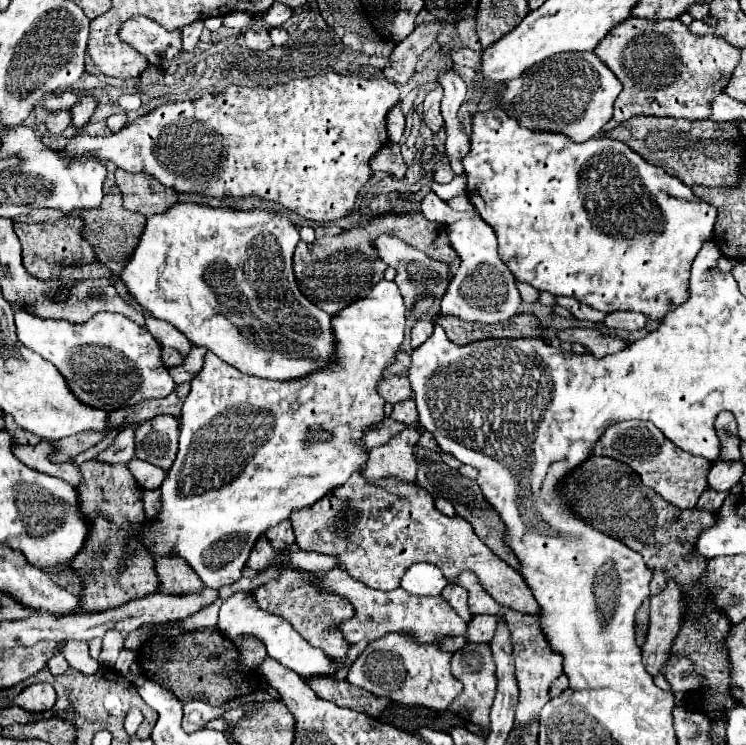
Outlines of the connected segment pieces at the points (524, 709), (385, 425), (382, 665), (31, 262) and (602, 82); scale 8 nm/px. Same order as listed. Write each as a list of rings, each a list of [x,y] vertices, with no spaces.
[[[466,571],[462,573],[460,579],[456,579],[456,585],[462,585],[464,589],[468,589],[470,599],[470,613],[472,617],[476,615],[494,615],[498,619],[502,619],[510,631],[510,639],[512,639],[512,655],[514,655],[514,663],[516,663],[516,679],[518,679],[518,687],[520,687],[520,703],[516,709],[516,727],[518,729],[526,729],[530,723],[540,719],[540,709],[550,701],[548,697],[548,689],[550,683],[562,675],[562,657],[552,653],[550,645],[546,643],[542,631],[538,629],[538,621],[534,615],[526,615],[520,611],[514,611],[510,607],[500,605],[498,601],[494,601],[478,583],[478,579],[474,579],[474,573]]]
[[[386,417],[382,423],[378,423],[378,425],[374,425],[374,427],[370,427],[370,429],[364,431],[364,445],[366,445],[366,449],[374,449],[378,445],[384,445],[394,435],[398,435],[402,429],[406,429],[404,423]]]
[[[390,633],[368,645],[368,649],[354,661],[348,681],[402,705],[422,705],[434,711],[448,711],[454,697],[462,691],[462,683],[450,671],[450,657],[452,655],[438,649],[438,645],[418,645],[406,635]]]
[[[70,215],[64,219],[58,219],[54,223],[22,223],[14,221],[14,233],[18,235],[22,243],[22,261],[26,271],[30,271],[36,279],[48,281],[48,279],[60,279],[62,287],[54,293],[56,299],[68,299],[70,289],[74,283],[84,281],[84,279],[102,279],[108,277],[114,281],[114,273],[110,273],[94,253],[94,247],[84,241],[82,237],[84,231],[84,221],[78,215]]]
[[[560,53],[508,81],[498,107],[506,109],[526,129],[562,133],[576,143],[584,143],[612,119],[612,105],[620,91],[622,83],[594,53]]]

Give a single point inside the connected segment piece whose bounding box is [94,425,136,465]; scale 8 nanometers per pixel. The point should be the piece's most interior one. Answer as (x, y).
(121, 451)

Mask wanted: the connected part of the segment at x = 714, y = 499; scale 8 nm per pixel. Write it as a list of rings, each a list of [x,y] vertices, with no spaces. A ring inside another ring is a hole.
[[[706,489],[706,493],[698,499],[698,509],[700,511],[718,511],[724,503],[724,499],[728,497],[728,493],[718,493],[718,491],[712,491],[712,489]]]

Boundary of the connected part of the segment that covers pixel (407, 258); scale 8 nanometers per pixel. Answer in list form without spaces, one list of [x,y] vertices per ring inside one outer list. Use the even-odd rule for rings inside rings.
[[[390,235],[376,237],[374,239],[374,247],[376,247],[380,259],[388,267],[394,267],[398,271],[396,283],[398,283],[398,289],[400,289],[400,293],[404,297],[406,307],[412,307],[416,303],[416,299],[420,299],[424,295],[432,295],[432,297],[442,297],[444,295],[444,291],[446,291],[446,287],[450,283],[450,273],[448,273],[448,265],[446,263],[430,259],[424,253],[420,253],[418,249],[406,245],[402,239],[390,237]]]

